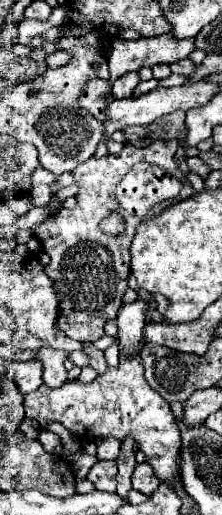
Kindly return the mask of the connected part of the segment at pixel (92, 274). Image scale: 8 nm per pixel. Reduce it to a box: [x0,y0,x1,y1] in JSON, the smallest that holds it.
[31,140,194,344]

